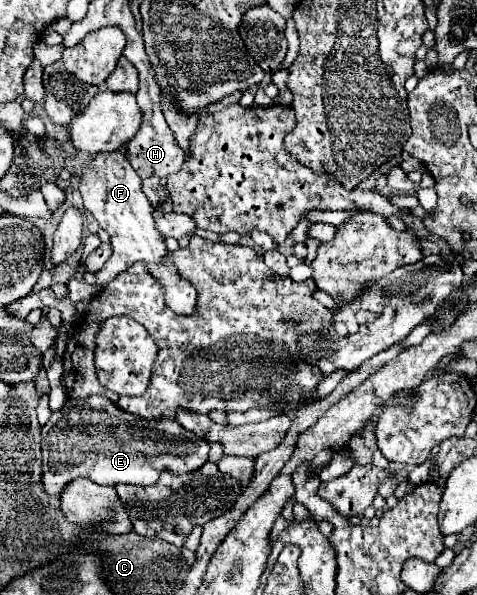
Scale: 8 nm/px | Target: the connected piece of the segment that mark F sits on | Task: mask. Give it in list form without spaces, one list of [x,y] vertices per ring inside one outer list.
[[[125,147],[113,153],[99,153],[95,159],[91,159],[85,167],[83,183],[79,189],[85,201],[85,211],[93,213],[93,217],[101,223],[101,227],[111,235],[111,245],[113,245],[113,255],[103,265],[103,269],[95,273],[97,287],[107,285],[129,265],[141,261],[147,265],[149,273],[155,279],[159,279],[159,283],[163,285],[165,305],[179,315],[195,315],[197,289],[187,279],[179,277],[179,271],[175,269],[175,265],[171,265],[171,259],[169,259],[171,251],[165,247],[165,237],[159,235],[159,231],[155,229],[155,221],[151,217],[153,213],[151,203],[141,191],[139,175],[135,173],[135,169],[129,165],[125,157]]]

